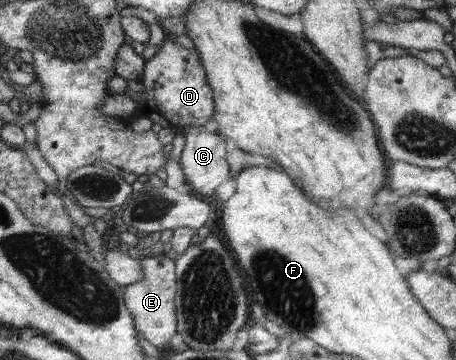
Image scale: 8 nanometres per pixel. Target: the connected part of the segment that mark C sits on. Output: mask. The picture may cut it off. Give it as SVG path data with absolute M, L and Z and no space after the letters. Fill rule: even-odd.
M203 126L184 132L185 145L179 165L194 196L212 196L216 186L228 180L228 164L224 160L224 136L206 131Z

